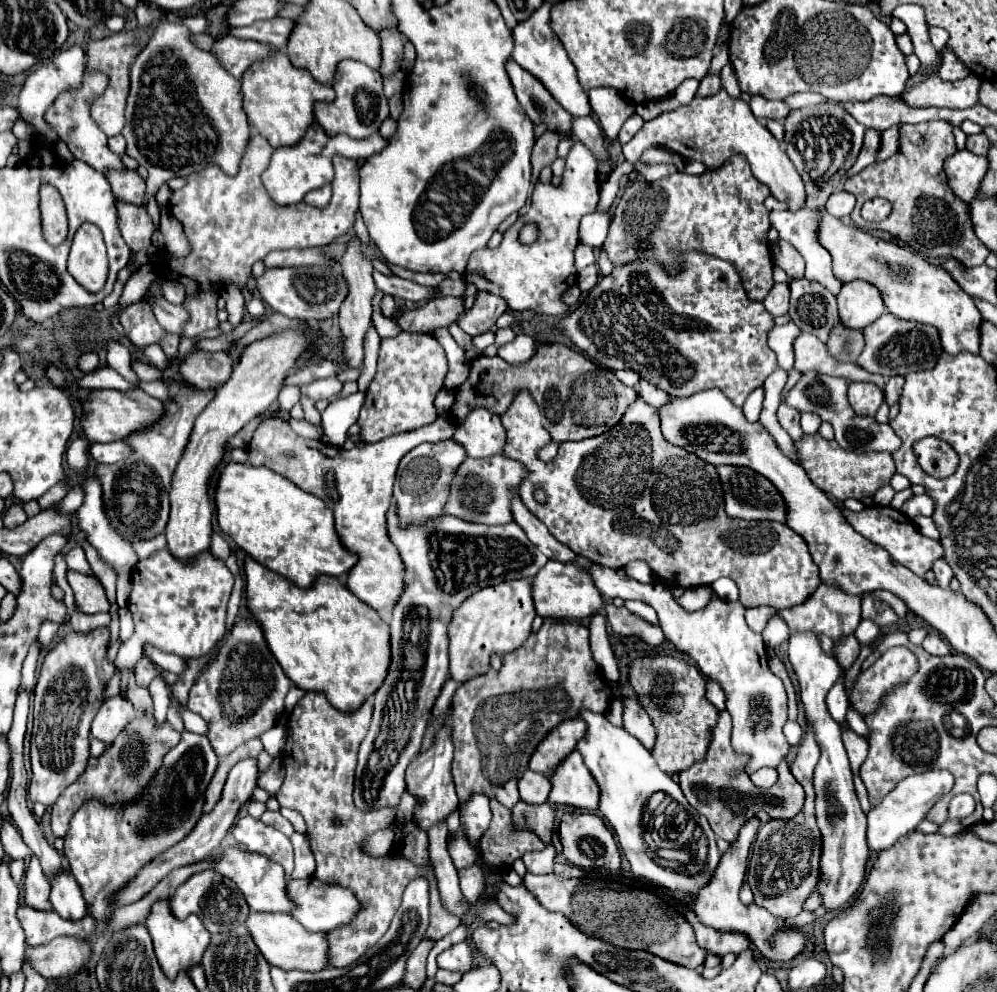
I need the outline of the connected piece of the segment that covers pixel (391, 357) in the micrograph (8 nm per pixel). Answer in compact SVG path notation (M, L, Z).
M399 333L397 337L381 339L377 375L365 393L365 403L357 421L361 427L359 435L365 443L377 443L389 435L435 423L435 397L445 387L447 369L445 351L433 335Z

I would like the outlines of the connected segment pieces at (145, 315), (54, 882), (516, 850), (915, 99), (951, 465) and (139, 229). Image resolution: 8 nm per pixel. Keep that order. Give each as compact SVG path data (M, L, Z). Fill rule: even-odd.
M139 301L139 303L133 303L131 307L127 307L121 315L121 325L133 345L145 347L151 343L159 343L167 358L175 359L179 346L177 335L165 331L157 323L151 307L145 301Z
M69 869L61 871L61 875L53 875L53 879L47 877L47 881L51 887L49 901L55 913L59 913L63 919L83 919L87 915L85 899Z
M491 799L491 811L493 811L491 825L481 837L481 851L487 863L497 865L497 869L505 869L501 865L509 867L525 851L545 847L539 841L539 837L531 831L511 831L509 829L511 811L505 809L501 803L497 803L495 799Z
M969 73L965 81L945 83L939 75L929 75L921 85L903 93L901 97L913 107L947 107L947 109L969 109L979 103L981 79Z
M925 437L919 439L913 445L913 453L917 455L917 461L921 465L921 469L937 479L949 477L953 471L957 471L955 467L959 465L959 455L957 451L953 451L953 447L937 437Z
M117 201L115 205L117 205L121 235L125 243L131 247L131 251L147 249L147 245L151 245L151 235L157 229L147 209L121 203L121 201Z

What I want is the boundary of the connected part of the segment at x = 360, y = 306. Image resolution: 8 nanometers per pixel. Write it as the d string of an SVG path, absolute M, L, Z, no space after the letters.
M351 237L347 241L345 253L341 257L341 273L345 275L345 281L349 283L349 295L345 297L345 303L341 305L339 311L339 327L345 339L345 351L343 351L343 363L347 367L361 367L363 365L363 337L371 325L371 299L375 293L375 283L373 283L373 265L367 259L367 255L361 249L361 241L357 237Z

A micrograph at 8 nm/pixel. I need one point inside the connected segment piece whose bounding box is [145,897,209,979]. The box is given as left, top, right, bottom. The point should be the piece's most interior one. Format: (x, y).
(179, 944)

